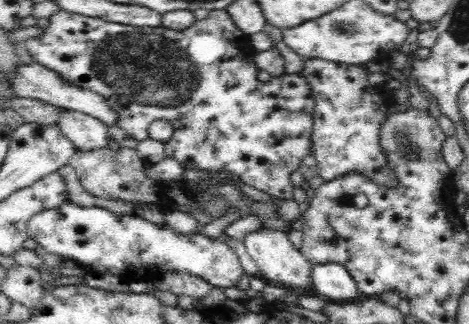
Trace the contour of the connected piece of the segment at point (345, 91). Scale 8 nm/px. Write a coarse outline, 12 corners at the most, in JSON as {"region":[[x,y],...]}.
{"region":[[304,59],[324,182],[399,186],[379,143],[395,108],[365,65]]}

